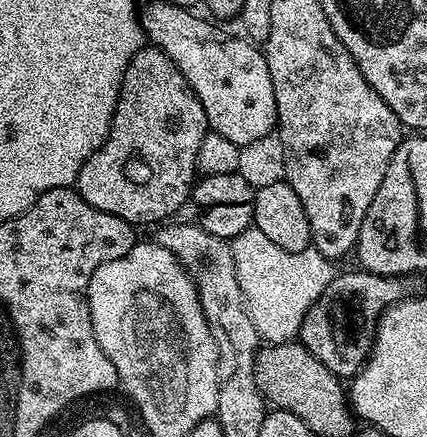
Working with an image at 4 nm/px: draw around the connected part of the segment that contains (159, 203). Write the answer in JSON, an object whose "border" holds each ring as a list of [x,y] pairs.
{"border":[[[144,45],[129,61],[129,65],[123,74],[121,89],[117,97],[117,109],[115,110],[115,116],[107,134],[107,140],[103,142],[101,149],[97,149],[97,153],[93,153],[93,157],[89,157],[89,161],[85,161],[85,165],[81,165],[81,173],[77,180],[78,193],[86,203],[93,205],[93,209],[101,209],[105,213],[113,213],[117,217],[124,219],[126,223],[132,225],[140,225],[139,223],[162,224],[164,221],[170,220],[174,216],[171,214],[174,211],[181,210],[192,198],[193,184],[197,179],[197,172],[195,170],[197,149],[201,149],[201,141],[207,136],[208,130],[205,109],[201,105],[199,96],[193,93],[193,89],[185,81],[181,69],[177,69],[177,65],[173,61],[169,61],[169,57],[160,47]]]}

